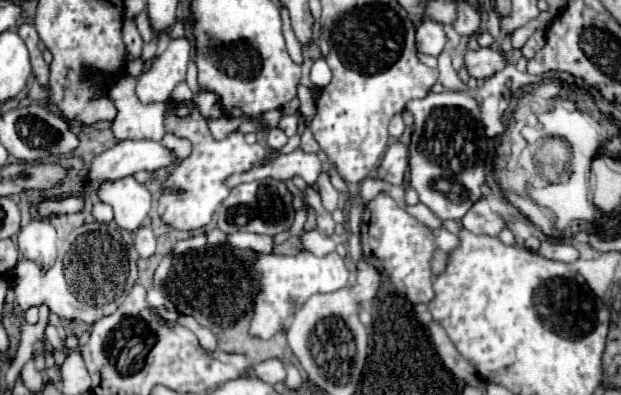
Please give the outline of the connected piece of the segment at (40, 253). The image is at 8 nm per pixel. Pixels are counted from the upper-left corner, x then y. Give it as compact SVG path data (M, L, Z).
M33 219L19 231L19 251L23 259L29 259L41 267L51 269L57 259L57 233L49 219Z

